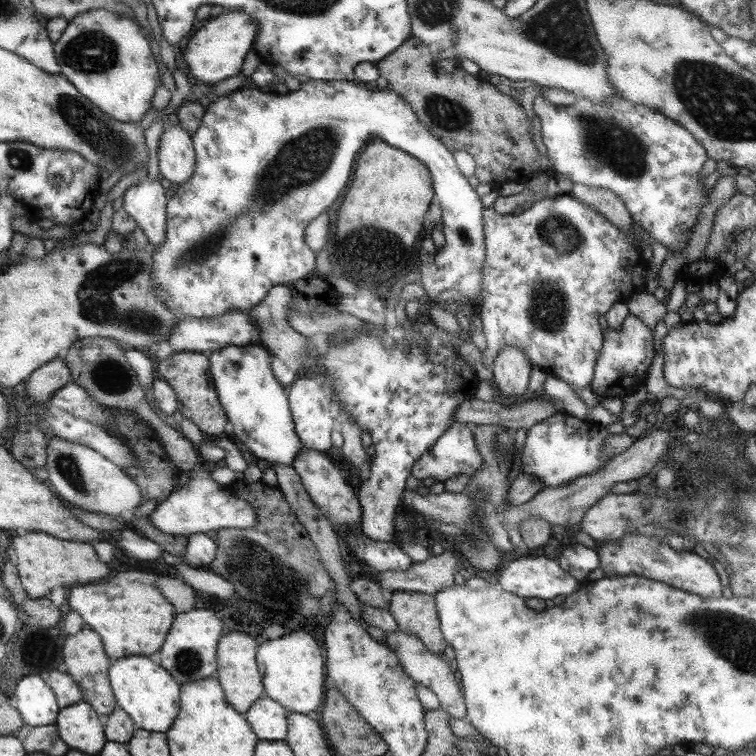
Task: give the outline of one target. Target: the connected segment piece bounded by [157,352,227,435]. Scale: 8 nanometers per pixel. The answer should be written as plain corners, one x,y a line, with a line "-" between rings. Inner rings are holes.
195,352
171,353
165,359
157,360
157,375
174,390
177,410
183,418
191,420
201,433
219,435
219,432
223,432
223,426
227,422
226,414
220,406
215,383
209,374
207,357

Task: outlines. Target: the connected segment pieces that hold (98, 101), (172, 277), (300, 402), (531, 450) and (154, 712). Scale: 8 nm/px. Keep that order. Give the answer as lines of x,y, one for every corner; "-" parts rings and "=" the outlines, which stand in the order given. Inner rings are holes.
89,10
74,16
68,21
61,36
53,45
56,61
61,67
61,76
68,79
79,94
89,99
99,110
104,111
111,118
121,122
139,122
141,116
151,108
151,98
159,86
159,72
157,64
149,52
149,44
141,34
139,25
125,17
115,14
110,10
=
311,80
303,82
299,90
289,92
289,94
263,94
257,88
239,88
231,91
223,97
219,97
215,102
205,102
205,109
201,117
200,125
192,134
192,145
196,151
196,168
192,177
185,184
172,188
169,192
169,199
166,202
166,225
165,236
162,243
155,248
150,248
154,260
154,282
153,291
157,294
157,299
165,303
165,307
177,315
177,318
191,316
193,318
209,318
225,314
229,310
250,310
255,307
265,296
267,292
275,285
285,285
289,282
301,280
301,276
307,276
315,268
315,256
305,241
305,226
309,222
319,217
321,212
333,204
333,200
339,196
339,192
345,188
349,176
351,176
351,164
357,158
357,152
367,144
367,142
379,140
388,143
389,146
396,147
413,155
418,161
425,163
428,171
433,177
433,186
436,189
437,203
441,209
442,233
444,244
437,248
433,255
423,255
414,258
415,268
419,271
419,285
425,291
425,301
429,304
436,303
444,305
448,301
453,301
457,305
457,312
462,321
462,309
468,308
468,304
475,302
481,295
481,267
484,266
485,244
483,243
483,222
481,221
481,212
483,212
483,203
480,201
480,195
476,189
471,188
467,183
465,175
460,173
456,161
452,157
452,151
444,145
431,131
415,116
412,107
401,98
396,91
385,88
375,91
369,91
363,84
352,81
317,81
-
325,88
331,88
333,92
327,94
=
298,374
289,385
288,407
304,449
326,451
331,446
329,432
333,428
333,406
330,396
321,390
321,384
305,374
=
557,412
526,430
520,458
520,471
536,478
540,486
555,488
579,477
593,474
606,462
602,459
603,441
610,434
603,426
=
144,655
114,659
109,666
109,682
112,682
117,704
136,723
137,728
158,733
172,728
180,712
180,684
164,668

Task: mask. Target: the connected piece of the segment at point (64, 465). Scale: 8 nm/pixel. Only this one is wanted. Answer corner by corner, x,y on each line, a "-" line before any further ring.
51,437
46,446
46,466
48,484
56,490
57,496
65,503
73,505
75,510
108,515
116,518
125,510
136,509
143,501
140,487
133,479
103,455
91,447
68,439

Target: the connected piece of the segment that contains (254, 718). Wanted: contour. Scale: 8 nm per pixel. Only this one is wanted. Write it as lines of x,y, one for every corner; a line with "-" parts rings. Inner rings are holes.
265,695
255,701
251,708
244,712
249,726
261,741
284,741
287,737
287,711
281,708
280,703

